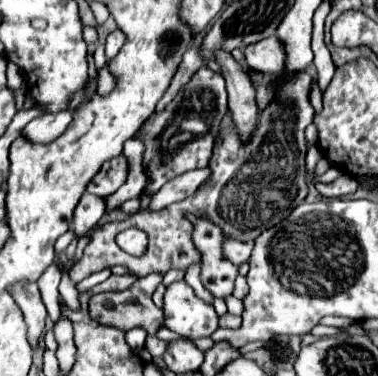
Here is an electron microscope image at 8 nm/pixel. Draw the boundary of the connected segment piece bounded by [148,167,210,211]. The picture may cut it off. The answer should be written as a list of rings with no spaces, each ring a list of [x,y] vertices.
[[[196,169],[196,171],[190,171],[190,173],[184,173],[172,181],[168,181],[166,185],[162,185],[162,189],[158,193],[154,193],[154,197],[150,199],[150,205],[148,205],[148,211],[160,211],[176,201],[182,201],[190,195],[196,193],[196,189],[208,179],[210,175],[210,169]]]

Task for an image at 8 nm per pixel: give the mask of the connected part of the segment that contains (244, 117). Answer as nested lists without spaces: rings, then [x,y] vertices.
[[[226,51],[216,53],[218,63],[222,65],[226,89],[228,89],[228,107],[232,111],[234,123],[242,133],[242,139],[248,139],[254,123],[258,119],[258,105],[256,105],[256,91],[254,85],[244,69],[242,63],[234,61],[234,57]]]

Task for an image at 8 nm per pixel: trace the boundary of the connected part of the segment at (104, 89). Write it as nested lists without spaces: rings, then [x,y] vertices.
[[[110,61],[98,71],[98,73],[100,73],[100,79],[98,79],[98,93],[102,93],[102,95],[110,93],[110,91],[114,89],[114,85],[116,85],[116,77],[110,73],[108,65],[110,65]]]

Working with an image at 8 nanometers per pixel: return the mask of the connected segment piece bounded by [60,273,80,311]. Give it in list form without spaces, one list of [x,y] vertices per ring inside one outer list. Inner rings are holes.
[[[64,273],[64,275],[62,275],[62,283],[60,283],[60,295],[62,295],[62,299],[66,301],[66,305],[70,305],[70,309],[74,309],[74,311],[78,311],[78,309],[80,309],[78,291],[76,291],[76,287],[70,283],[68,273]]]

